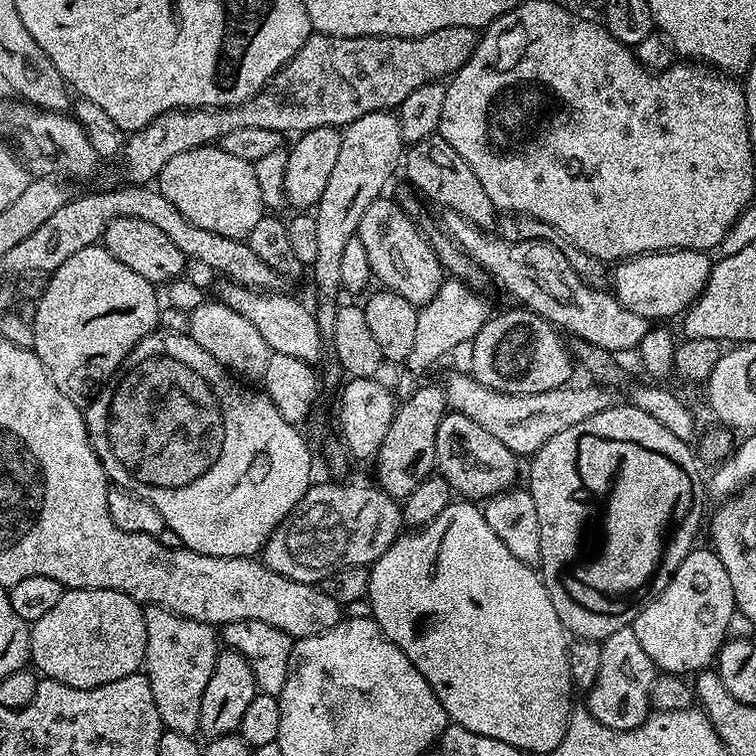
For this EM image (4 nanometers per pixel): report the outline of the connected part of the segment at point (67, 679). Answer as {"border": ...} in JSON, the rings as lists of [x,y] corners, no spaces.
{"border":[[[69,588],[42,618],[31,621],[28,633],[30,664],[41,677],[57,680],[71,688],[97,688],[140,672],[146,654],[144,608],[134,598],[105,588]]]}

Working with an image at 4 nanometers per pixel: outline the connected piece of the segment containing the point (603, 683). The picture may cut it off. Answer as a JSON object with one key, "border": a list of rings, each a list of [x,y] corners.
{"border":[[[631,626],[614,630],[610,638],[602,641],[600,649],[602,663],[598,666],[598,678],[586,692],[588,713],[602,722],[602,726],[610,726],[614,730],[634,730],[642,726],[652,708],[650,690],[658,675],[656,663],[646,650],[642,650],[642,642],[638,642],[638,634],[634,634]]]}

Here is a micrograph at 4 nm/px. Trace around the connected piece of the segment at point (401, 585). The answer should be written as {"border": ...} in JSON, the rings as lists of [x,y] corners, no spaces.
{"border":[[[459,502],[448,504],[446,510],[442,510],[442,514],[438,514],[438,518],[434,518],[434,522],[430,522],[424,528],[405,531],[392,543],[390,550],[382,554],[382,558],[378,558],[371,564],[366,597],[366,604],[372,607],[370,615],[378,622],[384,636],[390,638],[390,642],[394,642],[394,646],[398,646],[398,650],[402,650],[402,654],[410,658],[410,662],[414,662],[418,674],[426,678],[438,702],[442,702],[444,712],[452,724],[460,724],[466,730],[474,734],[482,734],[486,738],[498,738],[498,742],[506,742],[520,749],[524,754],[528,752],[542,754],[546,750],[554,750],[554,746],[558,746],[558,742],[562,742],[566,734],[568,718],[574,707],[572,701],[574,685],[568,665],[569,633],[565,632],[558,618],[558,610],[554,610],[554,602],[550,602],[550,594],[539,571],[533,565],[518,562],[518,558],[514,558],[514,554],[506,550],[506,545],[498,538],[498,534],[494,534],[494,530],[490,530],[483,511],[475,503],[460,503],[464,504]]]}

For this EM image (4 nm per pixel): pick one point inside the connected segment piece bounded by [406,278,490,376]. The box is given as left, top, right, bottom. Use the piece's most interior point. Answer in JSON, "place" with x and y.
{"place":[452,318]}

